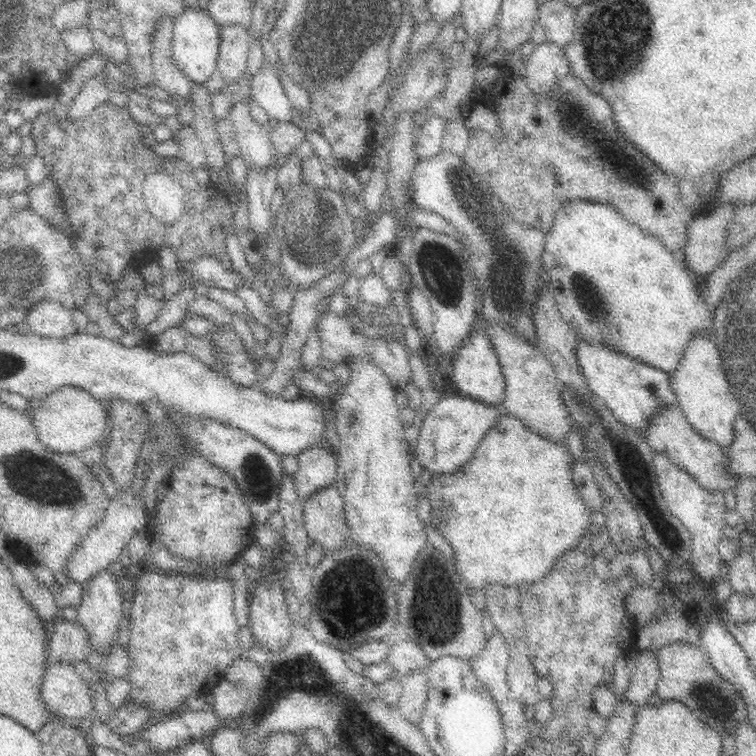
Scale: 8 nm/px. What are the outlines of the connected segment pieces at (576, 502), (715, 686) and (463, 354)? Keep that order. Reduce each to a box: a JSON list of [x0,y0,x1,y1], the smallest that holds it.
[[424,412,593,592],[652,642,750,738],[452,330,505,407]]

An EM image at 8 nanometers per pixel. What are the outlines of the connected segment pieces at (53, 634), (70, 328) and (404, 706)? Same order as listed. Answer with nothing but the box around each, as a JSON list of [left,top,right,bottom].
[[46,617,89,666],[25,300,77,341],[397,670,428,726]]

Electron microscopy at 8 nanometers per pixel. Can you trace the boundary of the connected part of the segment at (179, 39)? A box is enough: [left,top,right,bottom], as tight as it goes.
[174,7,222,86]

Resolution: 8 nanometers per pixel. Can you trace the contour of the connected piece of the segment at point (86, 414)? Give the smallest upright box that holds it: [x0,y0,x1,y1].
[32,387,109,453]

